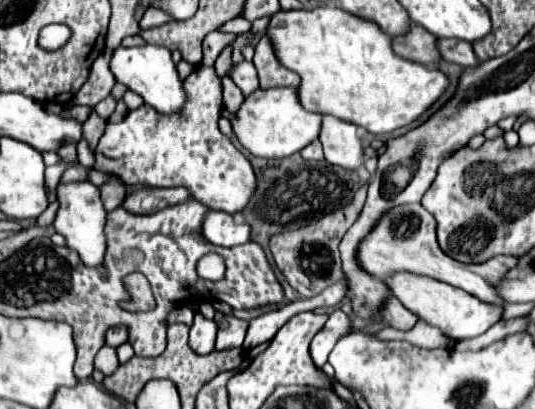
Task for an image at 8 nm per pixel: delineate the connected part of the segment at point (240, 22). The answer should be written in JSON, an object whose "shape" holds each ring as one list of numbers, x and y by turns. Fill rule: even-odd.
{"shape":[[236,18,228,24,224,24,220,30,222,32,234,32,234,34,242,34,242,32,248,32,252,28,252,24,246,20,246,18]]}

